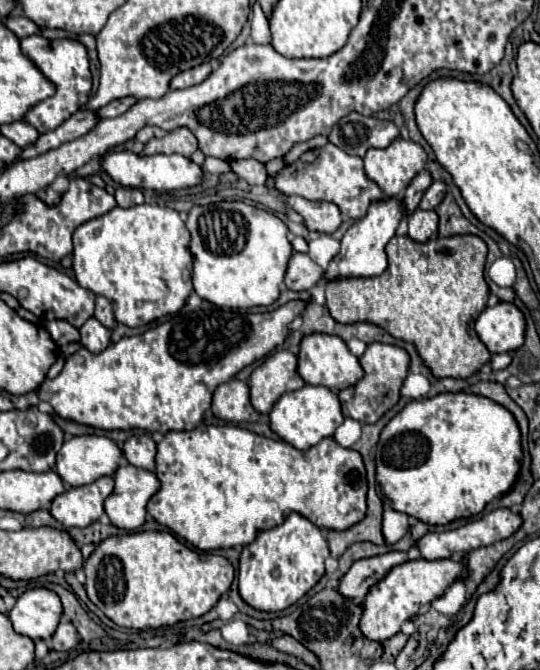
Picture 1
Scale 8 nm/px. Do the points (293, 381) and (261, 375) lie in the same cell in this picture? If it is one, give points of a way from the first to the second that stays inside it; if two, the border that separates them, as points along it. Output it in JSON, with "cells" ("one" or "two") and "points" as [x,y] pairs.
{"cells":"one","points":[[262,373]]}

